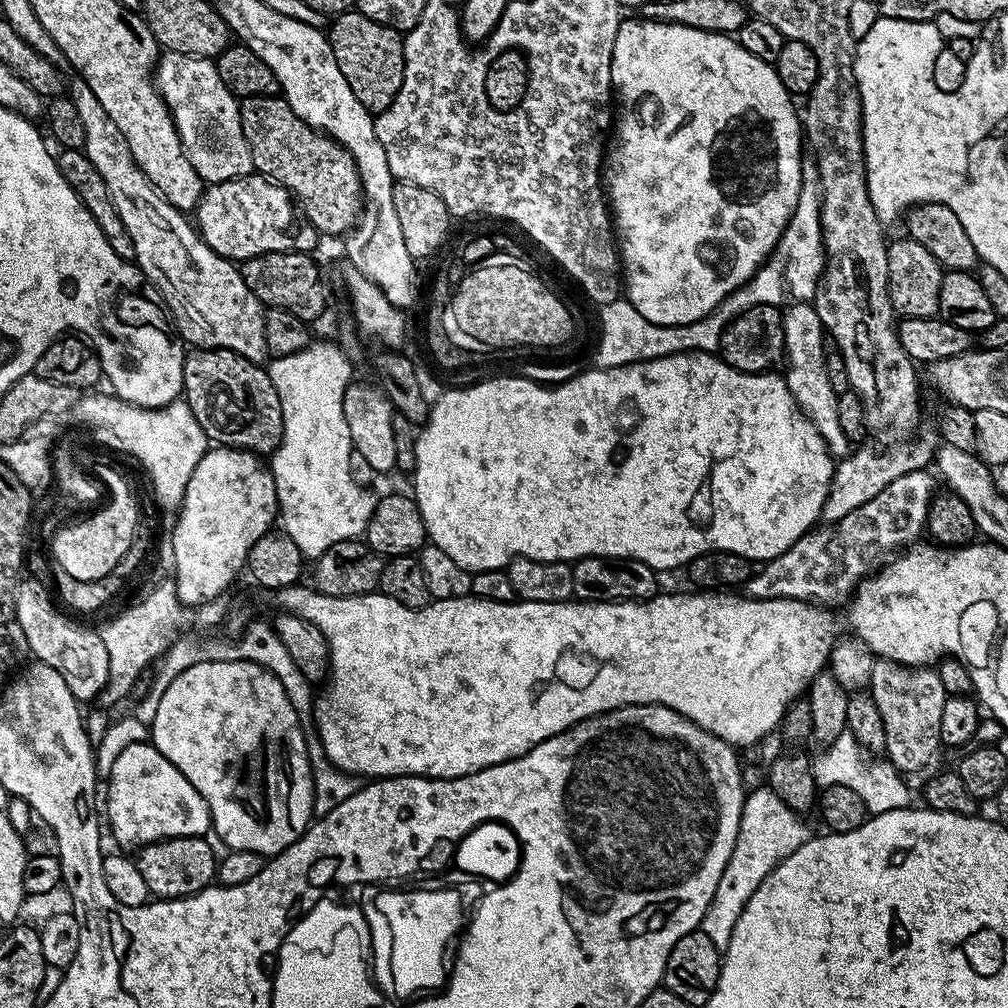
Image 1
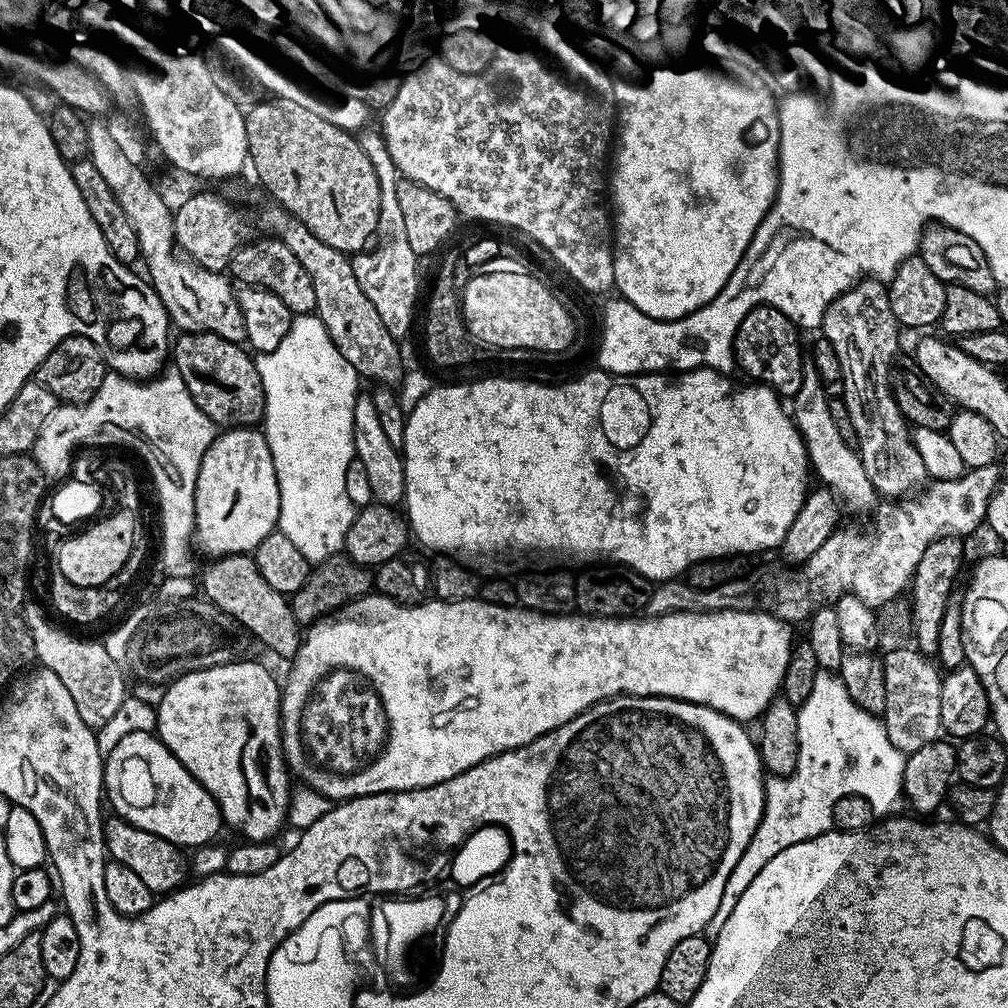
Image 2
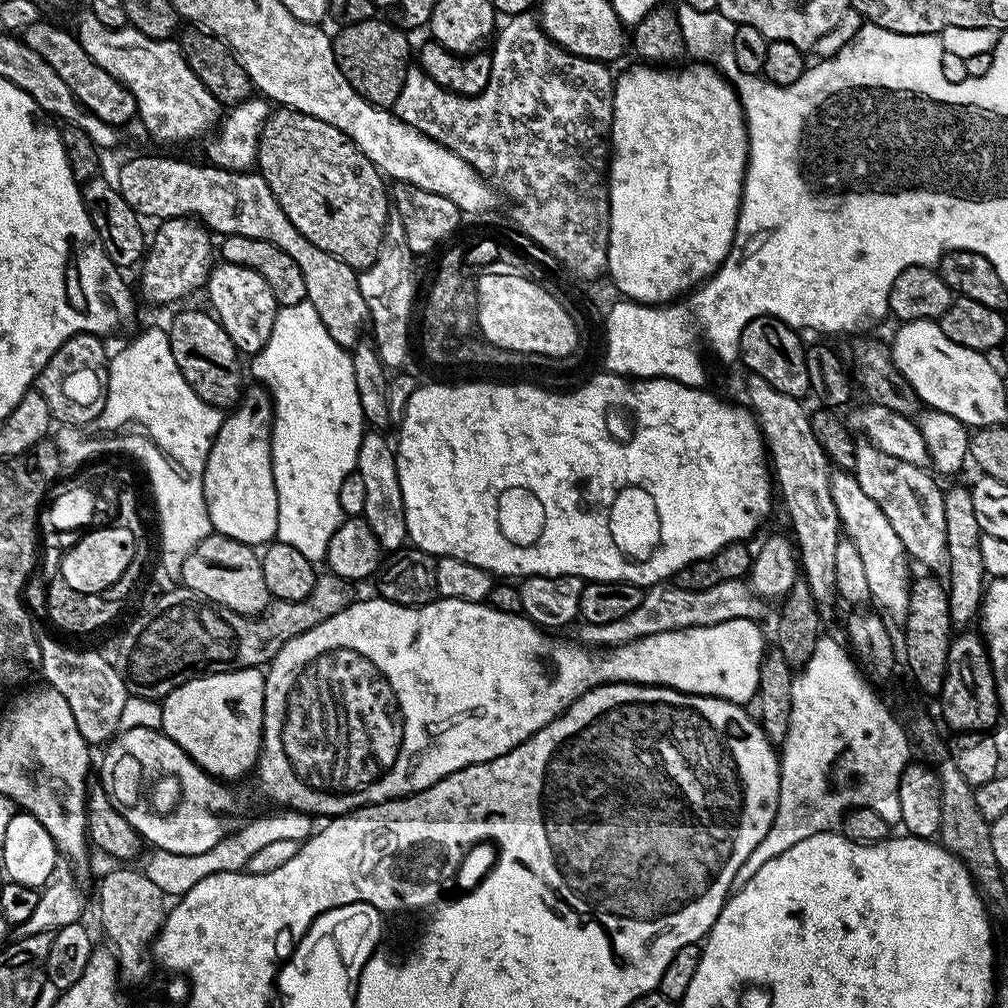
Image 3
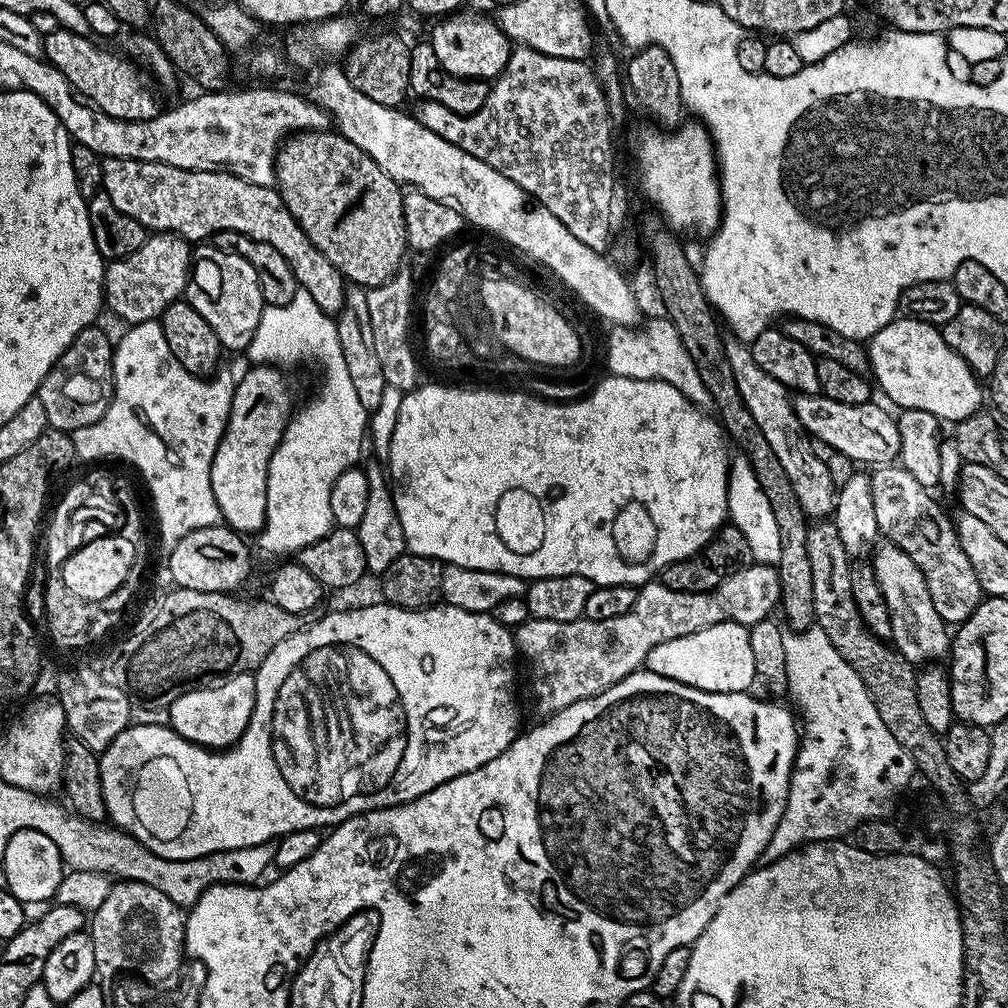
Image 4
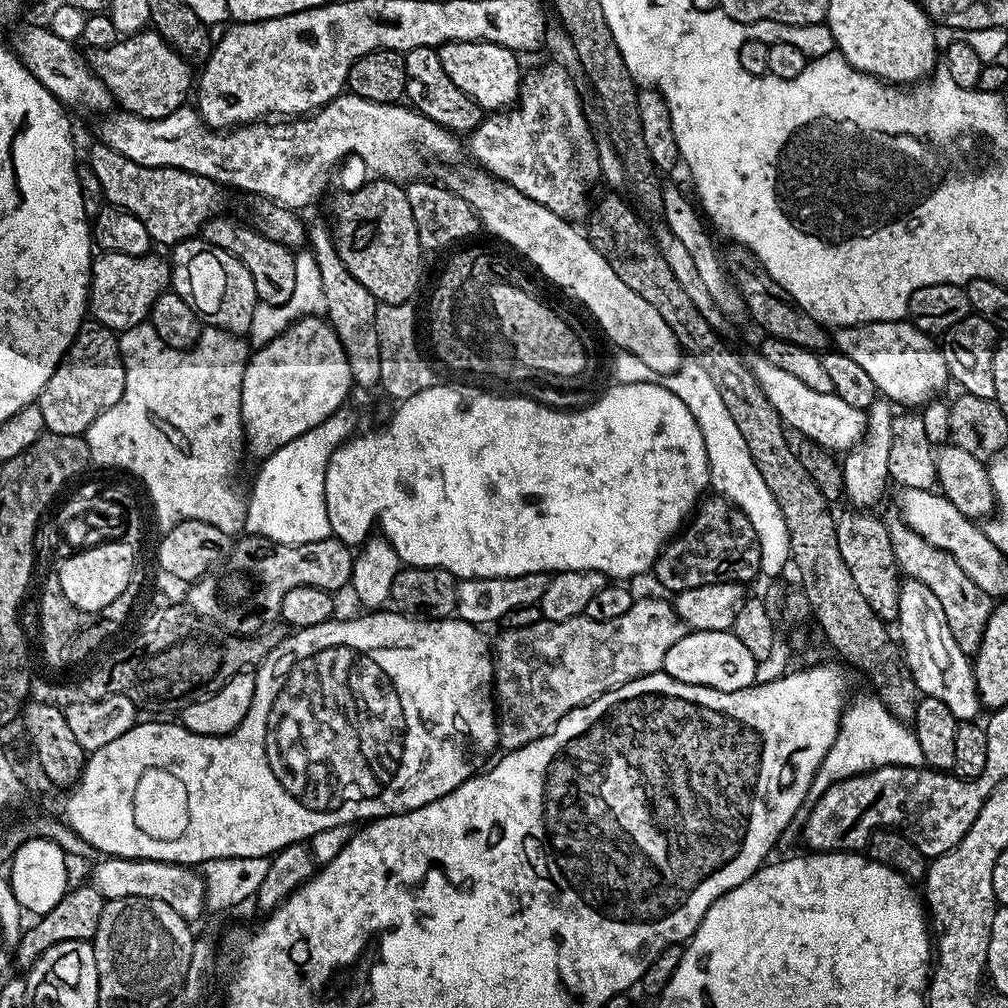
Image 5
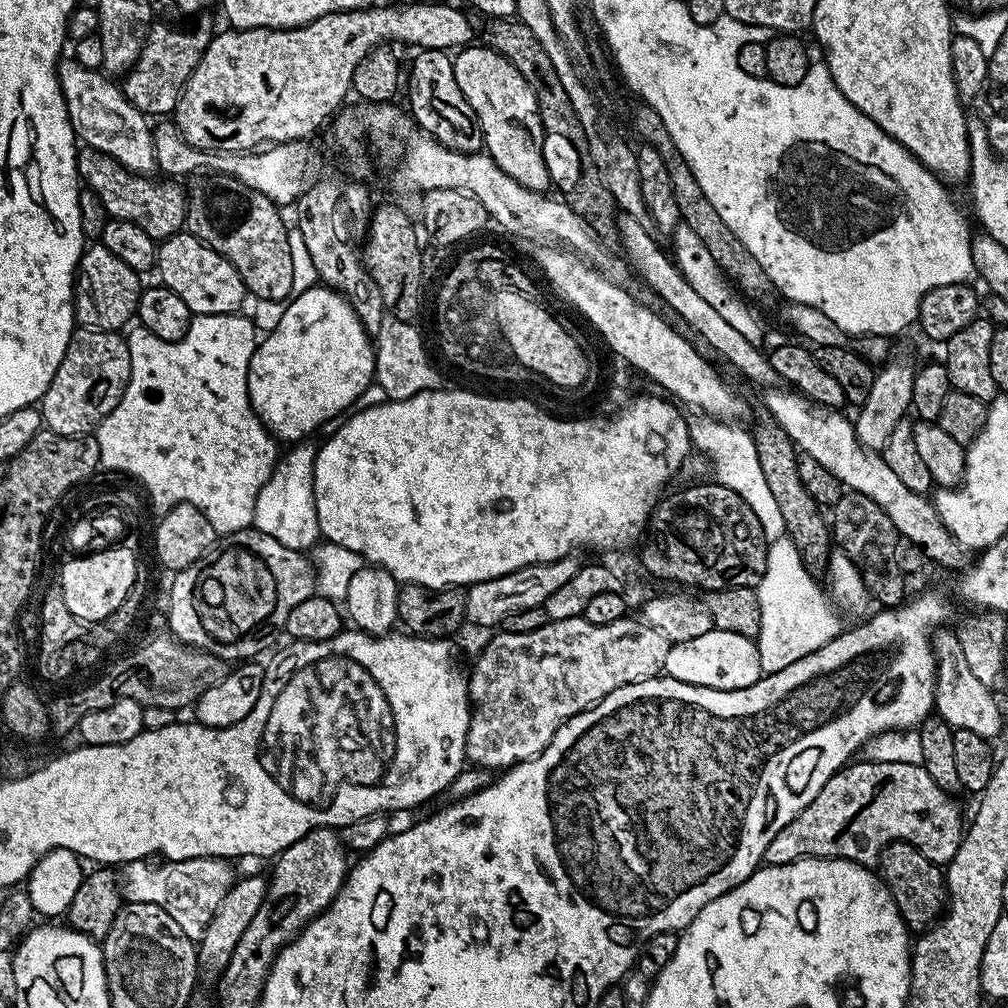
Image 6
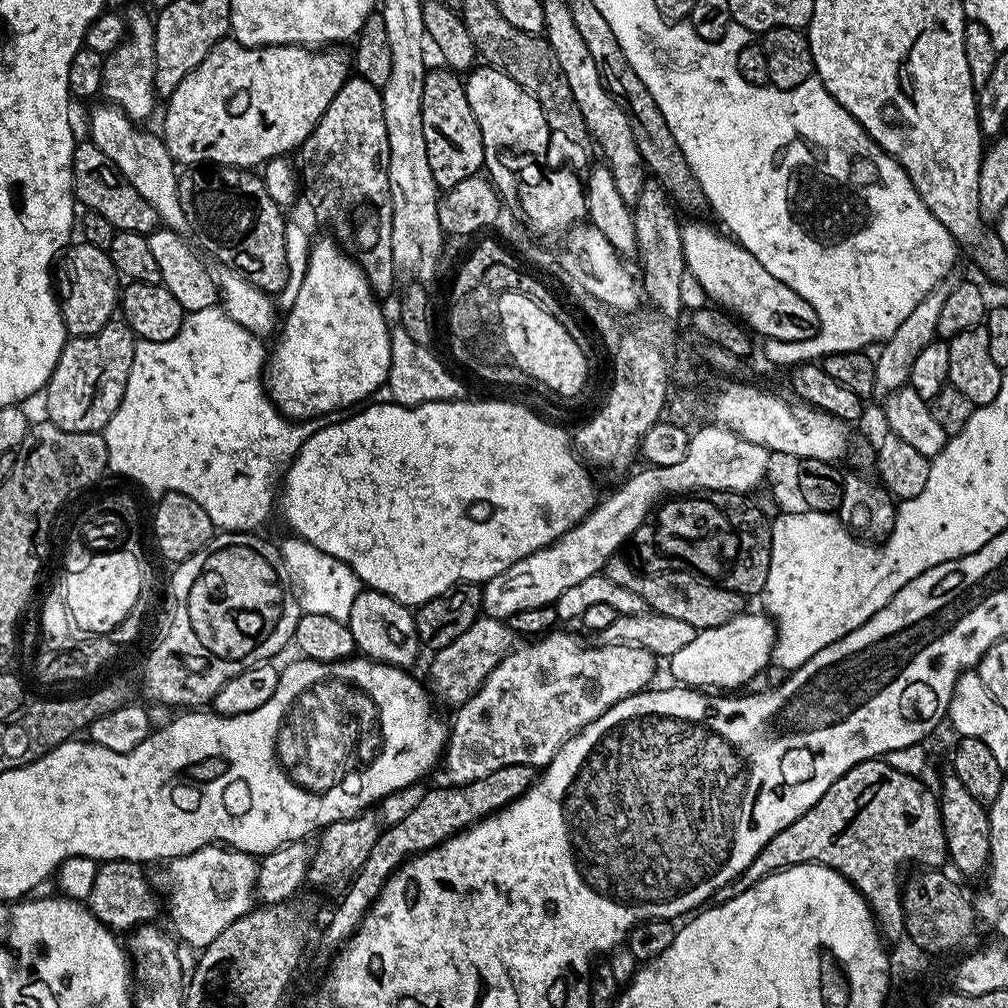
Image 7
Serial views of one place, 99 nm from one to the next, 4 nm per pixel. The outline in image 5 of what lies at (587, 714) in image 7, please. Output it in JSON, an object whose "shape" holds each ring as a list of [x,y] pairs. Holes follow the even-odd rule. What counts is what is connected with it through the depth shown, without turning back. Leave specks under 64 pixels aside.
{"shape":[[[648,596],[645,600],[633,599],[630,610],[626,610],[626,614],[622,614],[622,618],[614,618],[610,622],[594,622],[589,616],[583,615],[570,618],[566,622],[554,622],[542,618],[537,624],[529,628],[503,629],[499,633],[501,636],[494,640],[494,655],[492,657],[492,686],[496,702],[496,739],[499,747],[504,750],[511,750],[526,746],[530,742],[542,738],[554,726],[558,726],[558,722],[567,712],[575,708],[581,708],[582,705],[588,703],[595,696],[600,696],[603,692],[610,691],[611,688],[617,688],[626,682],[636,680],[640,676],[649,676],[652,672],[661,671],[664,667],[666,650],[670,650],[670,646],[674,646],[674,642],[678,642],[683,636],[687,636],[690,631],[673,608],[673,601],[668,598],[664,599],[667,600],[659,600],[656,596]]]}

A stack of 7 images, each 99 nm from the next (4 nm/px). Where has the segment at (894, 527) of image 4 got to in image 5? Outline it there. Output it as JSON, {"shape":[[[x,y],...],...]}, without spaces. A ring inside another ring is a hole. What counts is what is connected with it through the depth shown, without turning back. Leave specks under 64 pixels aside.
{"shape":[[[899,515],[887,517],[890,546],[894,546],[896,563],[907,579],[922,582],[938,598],[938,603],[946,613],[946,626],[950,626],[950,634],[954,634],[954,642],[962,646],[962,650],[974,654],[982,642],[982,634],[986,630],[986,622],[994,607],[991,596],[983,593],[970,580],[969,575],[958,566],[958,562],[946,551],[936,549],[922,538],[921,534],[907,527]]]}

